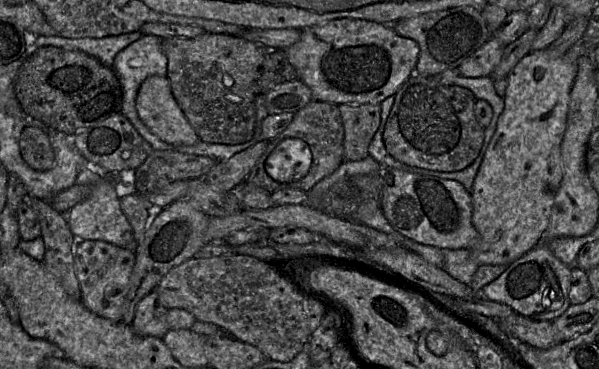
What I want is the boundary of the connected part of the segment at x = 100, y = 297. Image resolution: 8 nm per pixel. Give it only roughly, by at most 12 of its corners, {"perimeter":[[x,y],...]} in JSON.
{"perimeter":[[77,240],[83,305],[119,321],[134,251]]}

